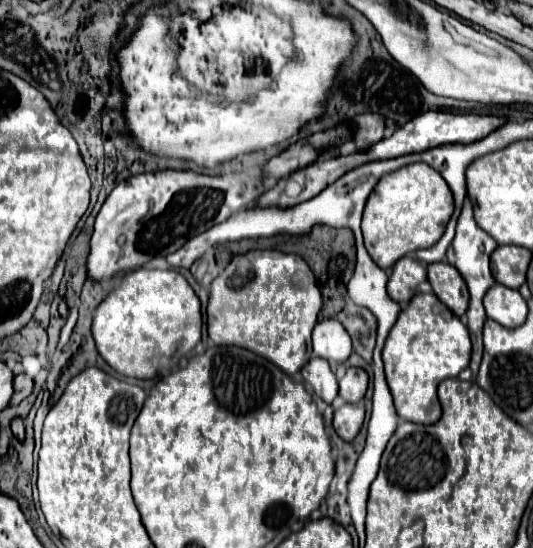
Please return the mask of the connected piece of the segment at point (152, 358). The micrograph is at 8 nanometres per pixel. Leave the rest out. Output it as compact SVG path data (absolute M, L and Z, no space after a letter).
M138 268L128 272L120 286L114 288L104 302L96 308L92 334L100 356L122 376L128 378L154 378L162 366L170 364L164 348L180 346L186 322L192 318L194 338L192 348L202 338L202 312L200 300L186 278L174 270L148 270Z

